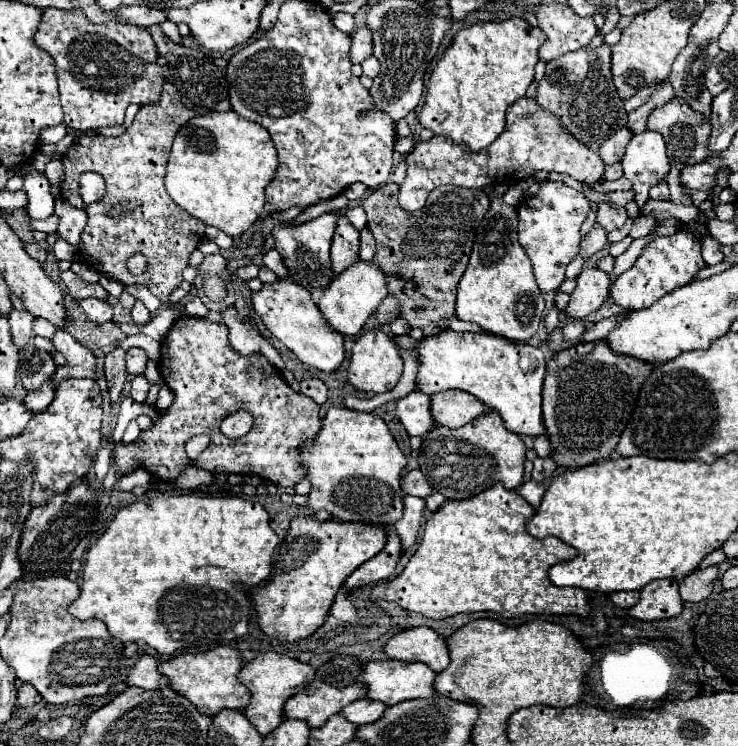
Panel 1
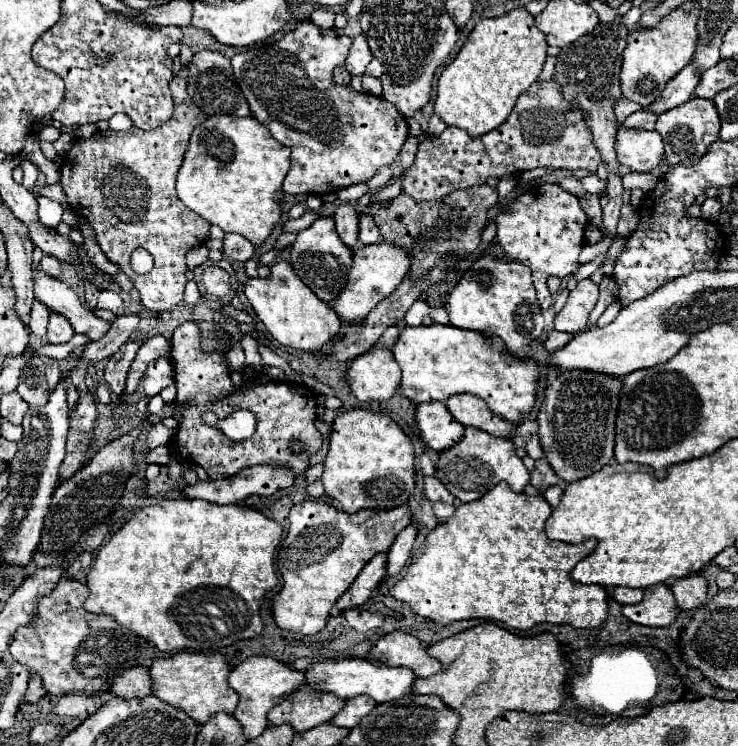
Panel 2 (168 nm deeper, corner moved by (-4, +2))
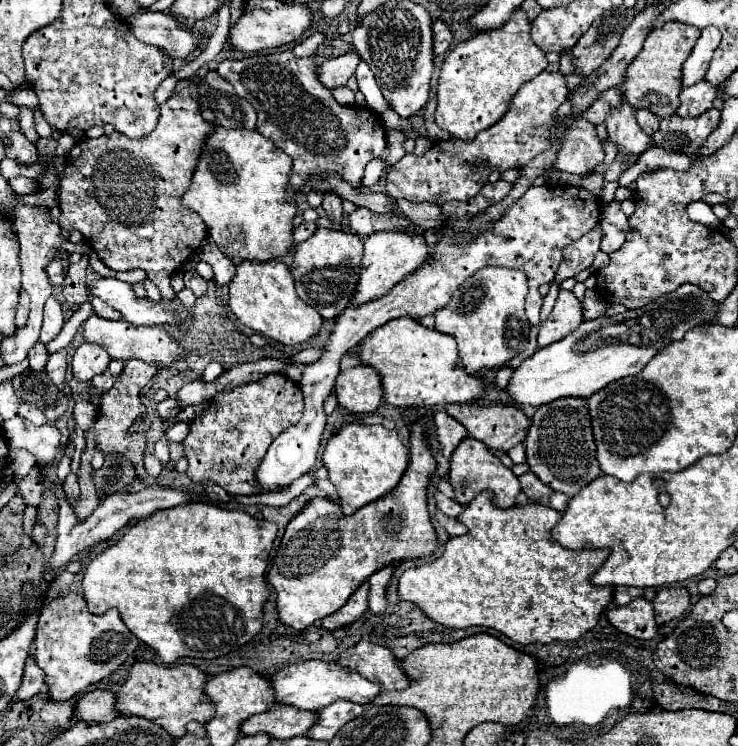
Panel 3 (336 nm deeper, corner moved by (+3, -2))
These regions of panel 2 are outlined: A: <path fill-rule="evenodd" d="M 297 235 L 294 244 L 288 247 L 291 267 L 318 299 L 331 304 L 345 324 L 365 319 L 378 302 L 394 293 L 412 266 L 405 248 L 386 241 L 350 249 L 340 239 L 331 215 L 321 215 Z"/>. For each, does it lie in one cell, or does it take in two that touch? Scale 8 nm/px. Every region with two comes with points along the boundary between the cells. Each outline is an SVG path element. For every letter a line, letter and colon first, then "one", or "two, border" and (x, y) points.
A: two, border (353, 250), (352, 263), (346, 282), (331, 304)

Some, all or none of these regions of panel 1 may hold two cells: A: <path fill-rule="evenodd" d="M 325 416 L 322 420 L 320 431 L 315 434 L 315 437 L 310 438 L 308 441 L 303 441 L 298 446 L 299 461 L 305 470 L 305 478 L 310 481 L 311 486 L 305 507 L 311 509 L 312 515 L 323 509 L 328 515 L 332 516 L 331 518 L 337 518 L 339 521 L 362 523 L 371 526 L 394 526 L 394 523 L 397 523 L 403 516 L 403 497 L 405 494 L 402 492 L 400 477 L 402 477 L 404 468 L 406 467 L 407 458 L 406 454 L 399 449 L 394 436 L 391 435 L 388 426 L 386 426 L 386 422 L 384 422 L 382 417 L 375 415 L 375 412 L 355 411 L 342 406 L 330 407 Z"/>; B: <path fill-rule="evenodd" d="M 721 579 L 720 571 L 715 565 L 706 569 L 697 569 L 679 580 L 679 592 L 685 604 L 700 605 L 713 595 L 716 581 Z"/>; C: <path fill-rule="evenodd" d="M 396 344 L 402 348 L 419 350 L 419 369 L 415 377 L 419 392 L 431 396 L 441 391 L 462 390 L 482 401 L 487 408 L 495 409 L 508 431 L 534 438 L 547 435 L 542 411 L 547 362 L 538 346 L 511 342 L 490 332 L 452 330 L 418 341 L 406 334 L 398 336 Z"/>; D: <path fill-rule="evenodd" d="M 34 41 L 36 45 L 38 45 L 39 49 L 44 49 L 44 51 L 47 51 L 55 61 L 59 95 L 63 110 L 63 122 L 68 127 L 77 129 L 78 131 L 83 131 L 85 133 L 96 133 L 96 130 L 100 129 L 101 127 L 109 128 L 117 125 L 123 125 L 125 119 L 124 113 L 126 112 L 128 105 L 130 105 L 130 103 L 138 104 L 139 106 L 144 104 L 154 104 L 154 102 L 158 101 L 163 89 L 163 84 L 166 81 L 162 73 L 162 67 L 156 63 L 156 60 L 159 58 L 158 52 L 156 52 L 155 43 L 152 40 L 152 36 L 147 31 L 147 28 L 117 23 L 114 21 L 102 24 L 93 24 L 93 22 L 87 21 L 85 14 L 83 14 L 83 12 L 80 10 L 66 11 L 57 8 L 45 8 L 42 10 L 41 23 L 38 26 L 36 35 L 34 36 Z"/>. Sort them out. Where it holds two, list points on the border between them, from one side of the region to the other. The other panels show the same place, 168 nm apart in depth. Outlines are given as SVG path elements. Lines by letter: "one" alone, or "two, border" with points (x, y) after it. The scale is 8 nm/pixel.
A: one
B: one
C: one
D: one

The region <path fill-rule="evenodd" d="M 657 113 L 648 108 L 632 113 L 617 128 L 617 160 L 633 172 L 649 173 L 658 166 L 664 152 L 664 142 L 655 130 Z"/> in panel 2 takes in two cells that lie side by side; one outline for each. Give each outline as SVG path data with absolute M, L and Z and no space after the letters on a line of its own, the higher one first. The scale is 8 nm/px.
M643 108L629 115L629 117L623 121L623 125L634 129L655 130L657 117L657 113L653 113L653 111L650 111L648 108Z
M620 124L616 143L618 164L629 167L633 172L653 171L665 154L662 136L656 130L628 128Z

